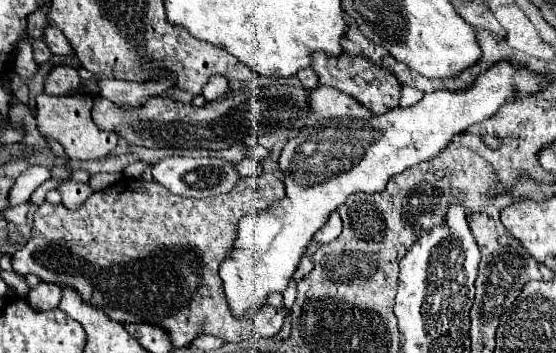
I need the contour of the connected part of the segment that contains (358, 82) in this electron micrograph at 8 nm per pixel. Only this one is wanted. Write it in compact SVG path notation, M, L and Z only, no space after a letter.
M315 53L311 67L319 75L321 85L327 85L351 95L353 99L361 101L361 105L365 105L373 115L381 115L381 113L387 113L389 109L399 107L403 85L397 81L397 77L393 77L393 73L389 73L387 69L381 69L379 65L371 65L371 61L363 55L345 53L339 59L333 59L325 53Z

